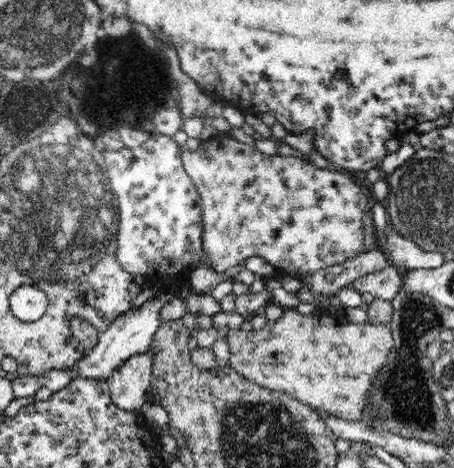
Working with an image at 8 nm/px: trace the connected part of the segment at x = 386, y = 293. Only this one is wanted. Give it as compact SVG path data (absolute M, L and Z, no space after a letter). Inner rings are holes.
M398 266L386 267L379 272L364 276L356 280L346 289L355 290L360 295L370 293L374 299L392 300L403 288L406 271Z

